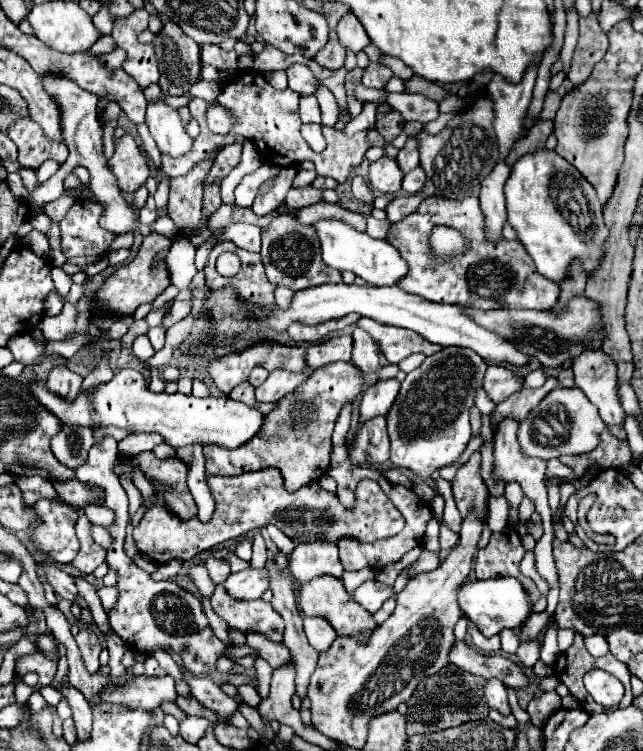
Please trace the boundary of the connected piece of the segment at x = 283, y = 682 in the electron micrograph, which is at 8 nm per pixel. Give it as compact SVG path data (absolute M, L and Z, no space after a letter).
M292 663L274 669L270 695L260 701L258 713L270 723L270 721L290 721L290 727L304 727L300 717L296 717L296 709L290 703L290 697L294 695L294 669Z

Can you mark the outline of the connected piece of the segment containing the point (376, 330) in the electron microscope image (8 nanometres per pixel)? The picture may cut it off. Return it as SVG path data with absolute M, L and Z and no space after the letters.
M362 317L356 325L370 333L380 343L380 351L394 365L412 353L424 353L426 357L430 357L444 349L442 345L432 345L430 341L424 341L424 337L416 337L416 333L412 333L410 329L382 325L368 317Z

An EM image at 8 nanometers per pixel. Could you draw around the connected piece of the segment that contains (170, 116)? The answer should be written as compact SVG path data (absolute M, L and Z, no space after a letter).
M164 99L148 101L146 125L150 127L150 133L160 149L160 153L178 157L178 155L184 155L190 151L192 139L184 131L178 111L172 109L168 103L164 103Z

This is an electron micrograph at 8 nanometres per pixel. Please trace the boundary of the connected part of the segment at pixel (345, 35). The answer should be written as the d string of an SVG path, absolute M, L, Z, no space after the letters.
M348 11L348 13L340 19L336 31L338 31L340 43L342 43L346 49L352 49L354 53L360 53L360 51L370 43L368 33L364 31L362 23L358 21L358 17L356 17L352 11Z

